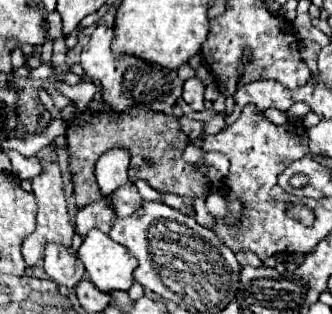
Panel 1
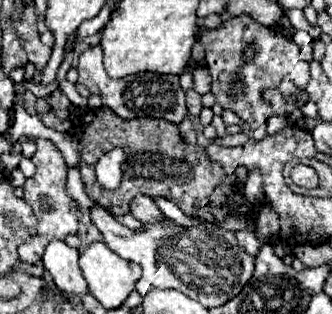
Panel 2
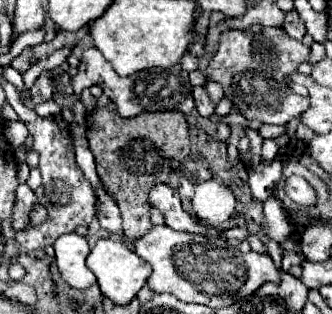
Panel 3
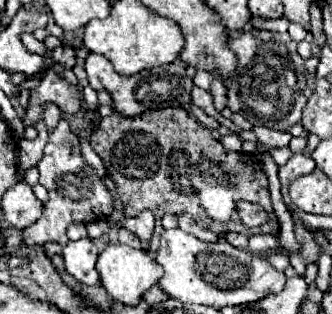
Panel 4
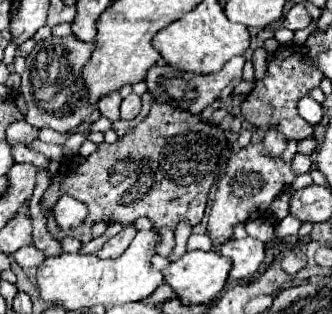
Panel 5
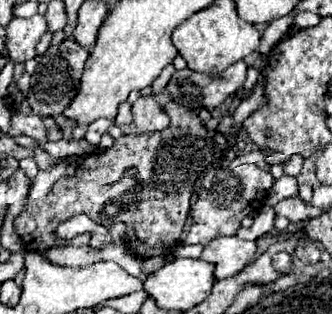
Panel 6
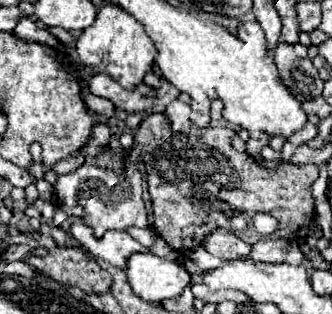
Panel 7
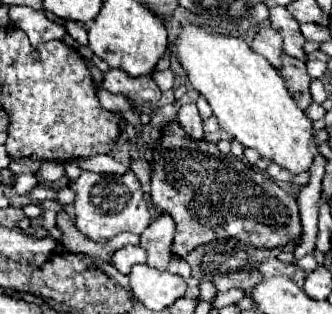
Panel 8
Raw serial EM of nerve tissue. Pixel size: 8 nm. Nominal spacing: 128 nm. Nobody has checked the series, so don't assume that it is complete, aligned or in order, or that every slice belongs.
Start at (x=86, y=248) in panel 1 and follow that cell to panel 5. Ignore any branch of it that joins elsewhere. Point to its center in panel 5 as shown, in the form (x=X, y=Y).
(x=198, y=277)

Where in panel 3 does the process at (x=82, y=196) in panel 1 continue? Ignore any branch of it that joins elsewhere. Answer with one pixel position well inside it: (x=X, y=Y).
(x=132, y=154)

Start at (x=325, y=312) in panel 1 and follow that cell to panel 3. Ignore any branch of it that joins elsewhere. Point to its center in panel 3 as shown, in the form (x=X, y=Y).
(x=311, y=312)

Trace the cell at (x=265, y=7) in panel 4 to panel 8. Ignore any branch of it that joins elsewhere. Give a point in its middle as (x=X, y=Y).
(x=312, y=33)

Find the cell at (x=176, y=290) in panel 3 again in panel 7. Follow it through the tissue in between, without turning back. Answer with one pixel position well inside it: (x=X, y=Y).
(x=285, y=285)

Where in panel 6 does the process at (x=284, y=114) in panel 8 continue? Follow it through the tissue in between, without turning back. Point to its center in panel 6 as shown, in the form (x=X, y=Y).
(x=132, y=46)

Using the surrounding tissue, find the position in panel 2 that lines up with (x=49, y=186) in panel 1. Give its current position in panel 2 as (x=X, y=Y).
(x=45, y=192)

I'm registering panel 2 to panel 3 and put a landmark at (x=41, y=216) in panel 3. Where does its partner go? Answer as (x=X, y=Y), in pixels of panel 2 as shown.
(x=37, y=222)

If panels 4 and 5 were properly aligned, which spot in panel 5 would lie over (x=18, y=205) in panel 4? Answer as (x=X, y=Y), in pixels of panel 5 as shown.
(x=313, y=205)

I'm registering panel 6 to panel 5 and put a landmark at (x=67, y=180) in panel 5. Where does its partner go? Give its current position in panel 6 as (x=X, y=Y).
(x=76, y=178)

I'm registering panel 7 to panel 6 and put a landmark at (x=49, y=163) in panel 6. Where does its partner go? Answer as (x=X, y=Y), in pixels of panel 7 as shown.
(x=298, y=157)

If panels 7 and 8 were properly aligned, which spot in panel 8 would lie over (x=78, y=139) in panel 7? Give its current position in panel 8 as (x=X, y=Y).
(x=85, y=131)

